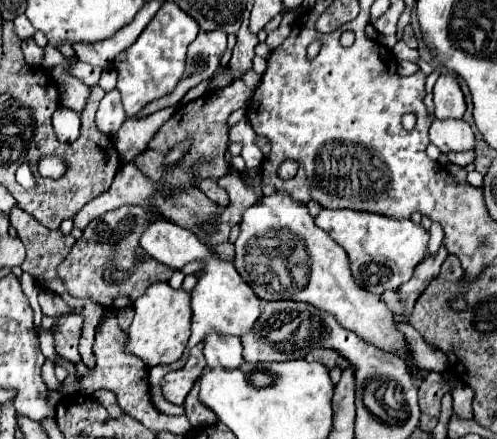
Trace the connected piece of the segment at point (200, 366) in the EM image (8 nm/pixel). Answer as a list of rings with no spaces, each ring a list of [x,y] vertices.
[[[198,343],[192,351],[190,351],[190,357],[186,361],[186,365],[182,369],[176,369],[176,371],[168,371],[160,383],[162,391],[164,391],[164,397],[168,401],[172,401],[174,405],[182,405],[188,391],[192,389],[194,381],[202,375],[202,371],[206,369],[206,359],[204,359],[204,343]]]

